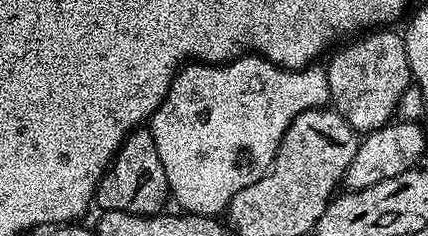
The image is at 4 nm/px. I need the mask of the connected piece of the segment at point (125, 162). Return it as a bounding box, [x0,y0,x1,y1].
[94,128,169,214]

